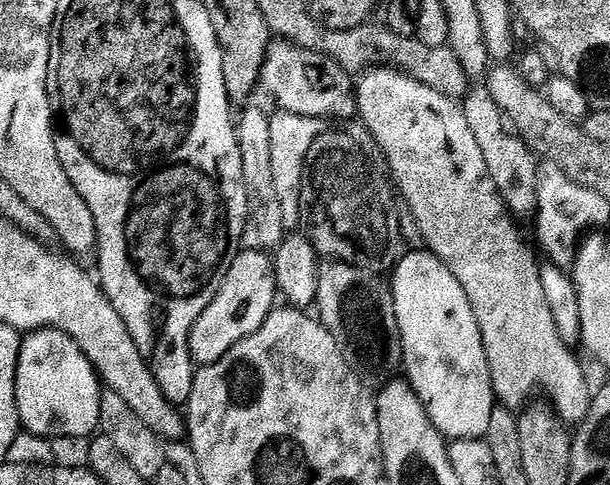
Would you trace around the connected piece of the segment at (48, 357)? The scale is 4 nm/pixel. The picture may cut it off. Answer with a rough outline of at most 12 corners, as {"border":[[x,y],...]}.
{"border":[[63,331],[23,338],[18,422],[51,441],[93,436],[103,390]]}

